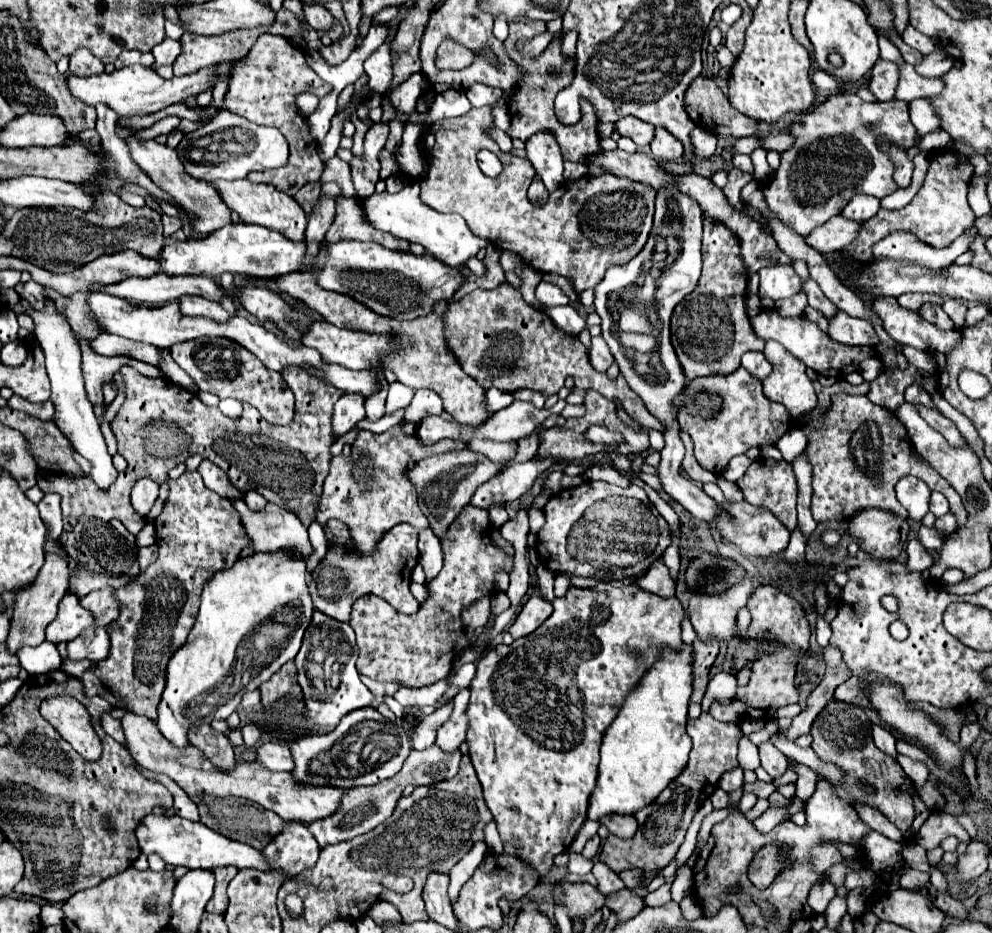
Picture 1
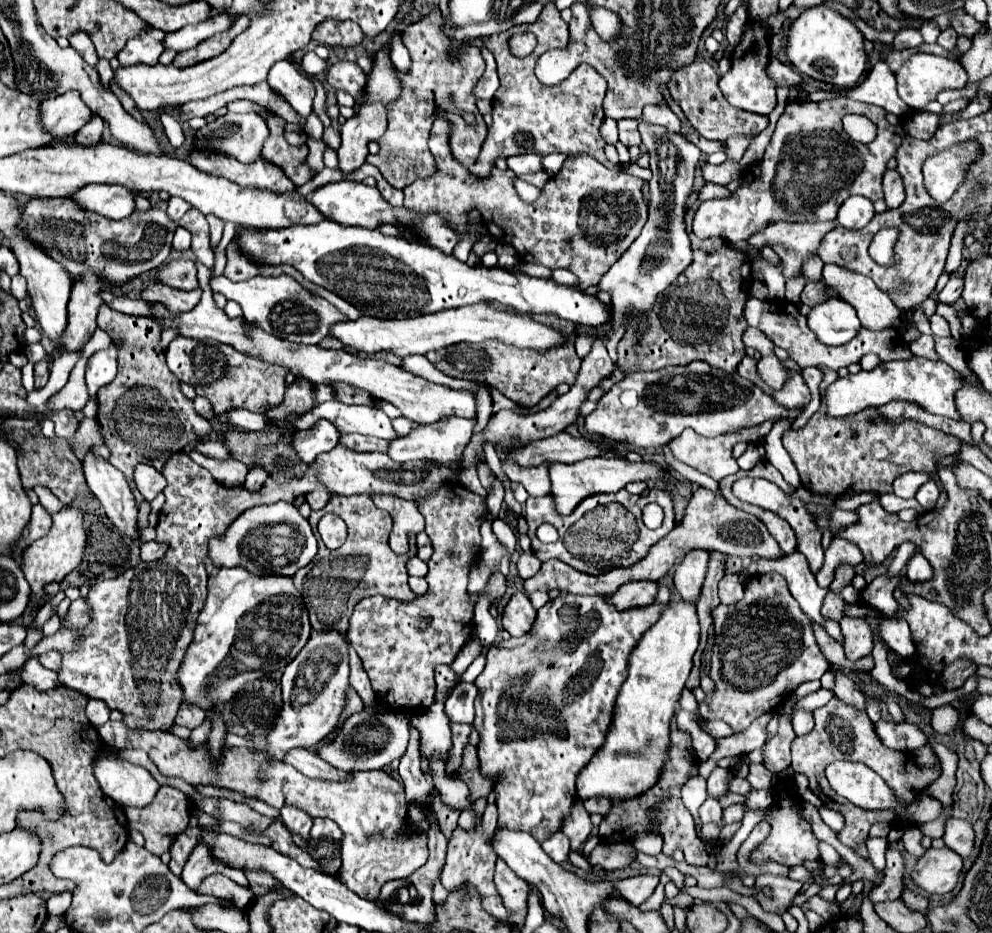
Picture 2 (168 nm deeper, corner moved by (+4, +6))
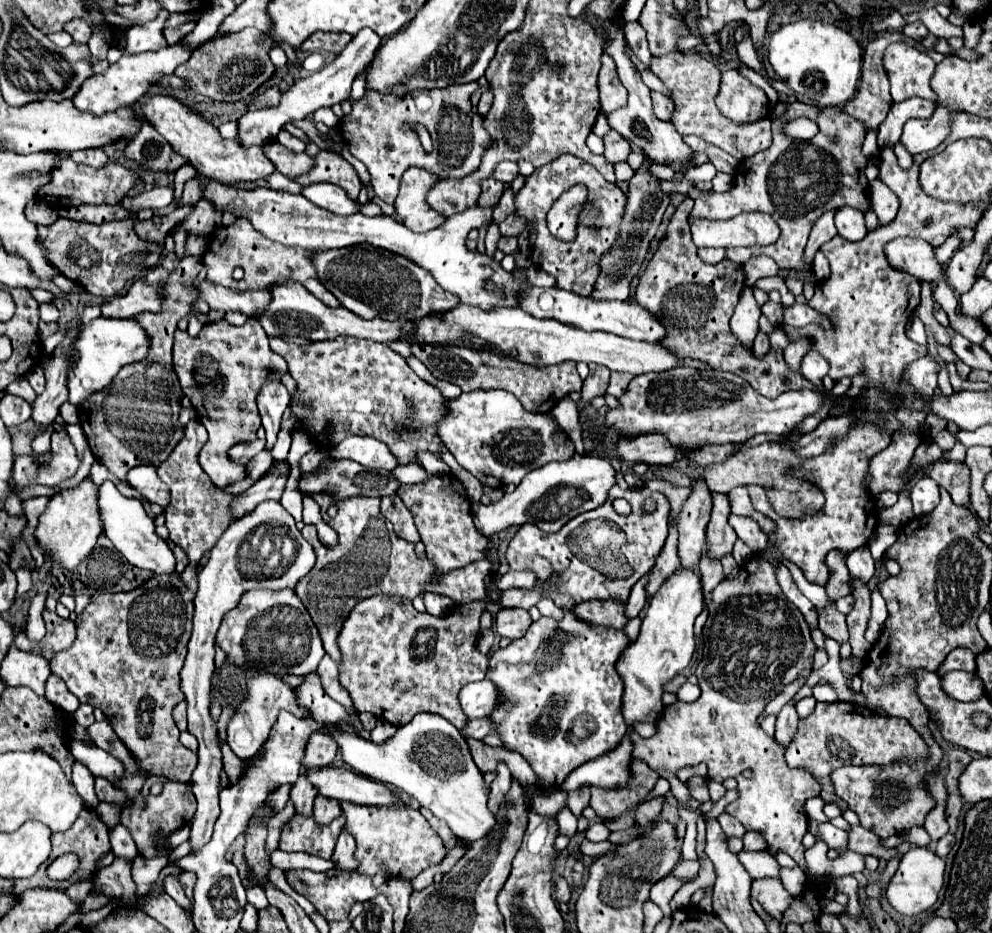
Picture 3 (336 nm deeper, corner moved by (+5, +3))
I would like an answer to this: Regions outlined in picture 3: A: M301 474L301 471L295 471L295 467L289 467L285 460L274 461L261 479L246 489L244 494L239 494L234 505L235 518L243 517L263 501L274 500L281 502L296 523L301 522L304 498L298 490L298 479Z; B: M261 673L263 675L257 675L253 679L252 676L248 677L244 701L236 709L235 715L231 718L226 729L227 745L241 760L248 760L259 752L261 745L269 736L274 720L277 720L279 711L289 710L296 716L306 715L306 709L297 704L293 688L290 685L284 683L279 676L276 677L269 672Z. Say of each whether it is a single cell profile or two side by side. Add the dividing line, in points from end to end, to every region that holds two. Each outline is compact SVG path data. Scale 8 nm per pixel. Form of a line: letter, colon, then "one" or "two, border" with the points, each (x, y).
A: two, border (290, 467), (288, 479), (279, 499), (280, 501)
B: one

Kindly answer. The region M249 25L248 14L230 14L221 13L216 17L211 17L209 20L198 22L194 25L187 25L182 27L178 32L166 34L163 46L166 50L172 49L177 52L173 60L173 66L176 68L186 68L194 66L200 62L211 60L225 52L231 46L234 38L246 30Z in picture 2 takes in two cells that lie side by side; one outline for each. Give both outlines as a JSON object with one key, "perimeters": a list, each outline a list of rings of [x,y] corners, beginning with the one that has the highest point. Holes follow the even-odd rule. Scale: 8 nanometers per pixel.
{"perimeters":[[[[221,13],[209,20],[198,22],[194,25],[182,27],[178,32],[166,34],[163,46],[166,50],[172,49],[177,53],[183,50],[189,50],[198,46],[199,42],[205,42],[206,39],[212,38],[218,33],[224,33],[239,19],[239,14]]],[[[239,15],[238,21],[228,30],[225,30],[224,33],[218,33],[218,35],[206,39],[205,42],[199,42],[198,46],[194,46],[194,48],[177,53],[173,60],[173,66],[186,68],[215,58],[215,56],[225,52],[231,46],[232,40],[242,33],[243,30],[246,30],[248,25],[249,15]]]]}

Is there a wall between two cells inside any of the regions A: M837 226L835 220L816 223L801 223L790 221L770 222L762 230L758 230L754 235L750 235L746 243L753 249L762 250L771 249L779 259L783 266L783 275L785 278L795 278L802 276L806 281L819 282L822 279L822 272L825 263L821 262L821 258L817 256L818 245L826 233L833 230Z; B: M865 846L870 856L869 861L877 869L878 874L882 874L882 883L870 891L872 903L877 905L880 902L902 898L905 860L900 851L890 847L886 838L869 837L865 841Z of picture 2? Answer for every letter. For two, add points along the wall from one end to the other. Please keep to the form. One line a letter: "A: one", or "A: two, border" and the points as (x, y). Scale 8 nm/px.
A: two, border (816, 253), (813, 252), (801, 263), (801, 275)
B: two, border (889, 845), (885, 850), (885, 868), (882, 873)

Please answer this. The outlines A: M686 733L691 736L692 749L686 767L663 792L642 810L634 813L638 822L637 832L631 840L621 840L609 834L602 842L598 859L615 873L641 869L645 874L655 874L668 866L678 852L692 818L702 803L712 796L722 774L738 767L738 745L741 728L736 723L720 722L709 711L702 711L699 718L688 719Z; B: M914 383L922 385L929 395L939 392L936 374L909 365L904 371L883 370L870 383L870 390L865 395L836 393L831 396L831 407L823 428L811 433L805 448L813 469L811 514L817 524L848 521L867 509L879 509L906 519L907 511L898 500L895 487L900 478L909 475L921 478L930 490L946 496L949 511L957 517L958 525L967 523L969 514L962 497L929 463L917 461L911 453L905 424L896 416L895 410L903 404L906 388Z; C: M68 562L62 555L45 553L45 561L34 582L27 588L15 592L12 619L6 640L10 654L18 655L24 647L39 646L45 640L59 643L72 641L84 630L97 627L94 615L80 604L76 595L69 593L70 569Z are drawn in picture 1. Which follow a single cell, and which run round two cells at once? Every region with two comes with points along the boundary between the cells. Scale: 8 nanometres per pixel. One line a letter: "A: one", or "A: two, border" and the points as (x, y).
A: one
B: two, border (864, 395), (879, 406), (894, 411)
C: two, border (68, 593), (59, 601), (55, 616), (45, 627), (45, 639)

